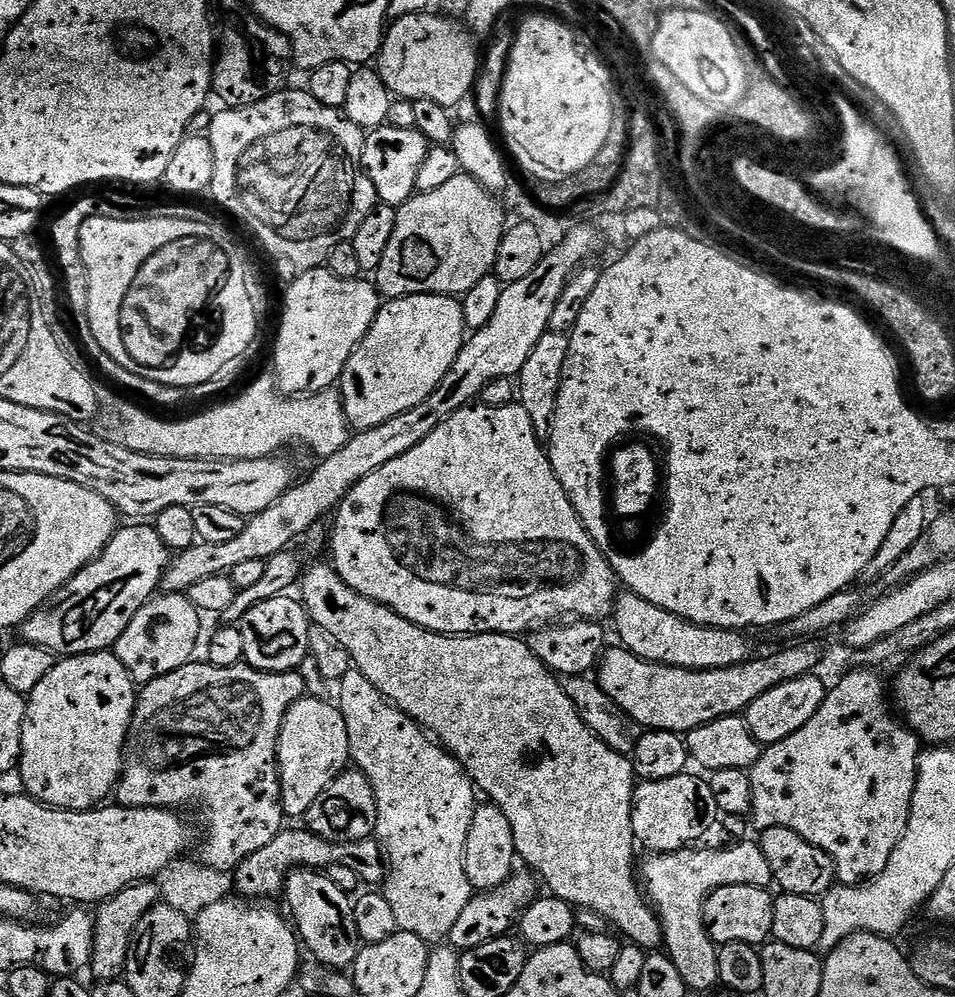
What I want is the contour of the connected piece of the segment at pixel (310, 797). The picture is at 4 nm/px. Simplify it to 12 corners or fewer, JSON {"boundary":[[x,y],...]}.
{"boundary":[[305,694],[276,747],[285,817],[349,767],[346,718]]}

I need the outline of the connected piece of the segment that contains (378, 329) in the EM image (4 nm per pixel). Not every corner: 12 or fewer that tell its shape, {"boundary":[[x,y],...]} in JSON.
{"boundary":[[388,300],[338,381],[353,429],[422,402],[466,339],[460,300]]}

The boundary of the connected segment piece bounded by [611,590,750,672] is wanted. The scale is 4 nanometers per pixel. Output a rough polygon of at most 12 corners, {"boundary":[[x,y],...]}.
{"boundary":[[627,590],[611,619],[638,658],[701,672],[742,664],[743,631],[695,624]]}

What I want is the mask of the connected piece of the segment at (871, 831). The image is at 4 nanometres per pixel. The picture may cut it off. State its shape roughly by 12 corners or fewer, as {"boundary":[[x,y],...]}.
{"boundary":[[848,670],[750,770],[751,819],[886,870],[922,741]]}

